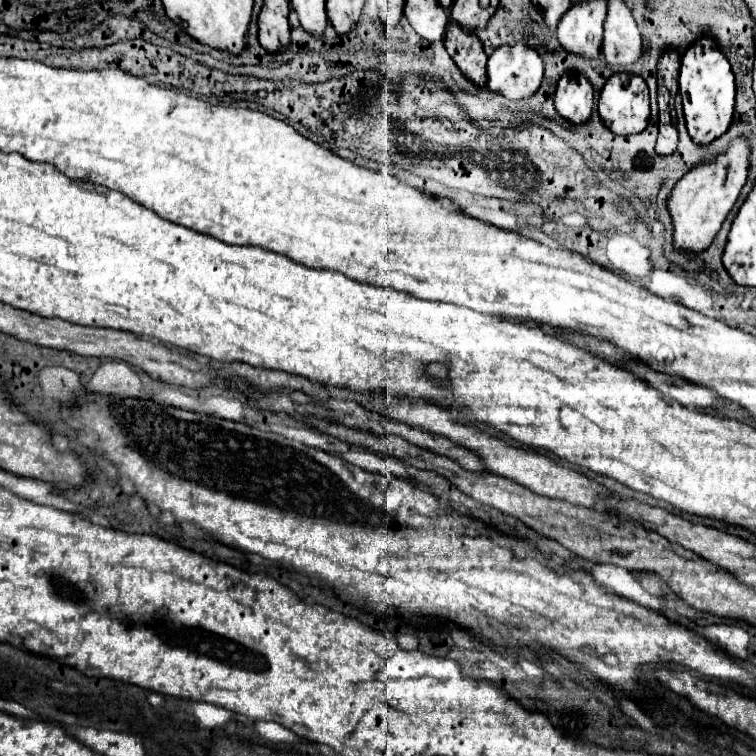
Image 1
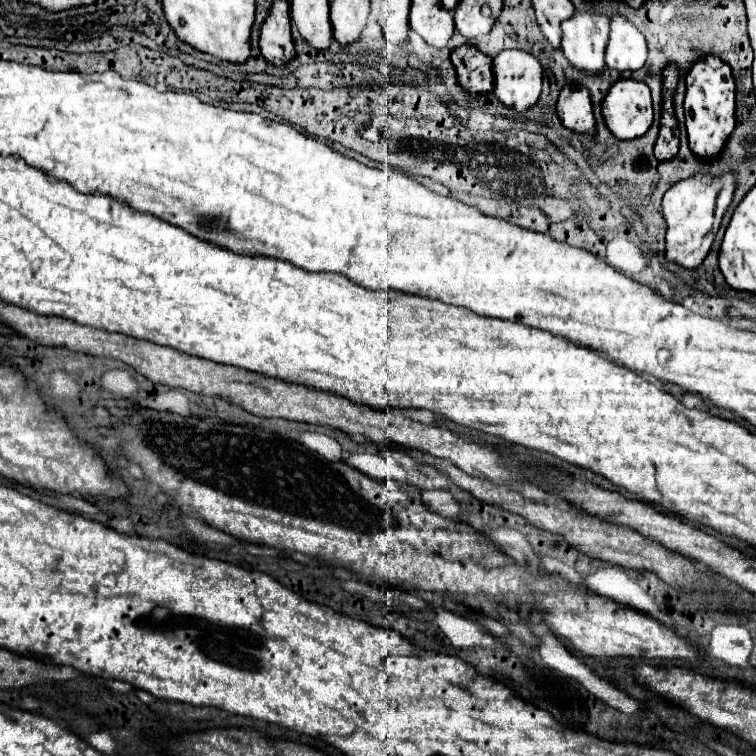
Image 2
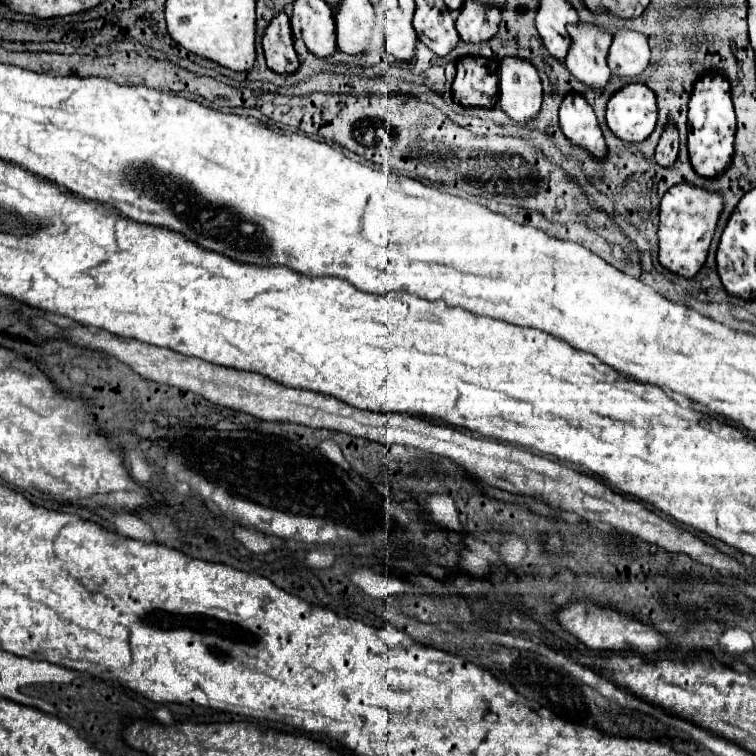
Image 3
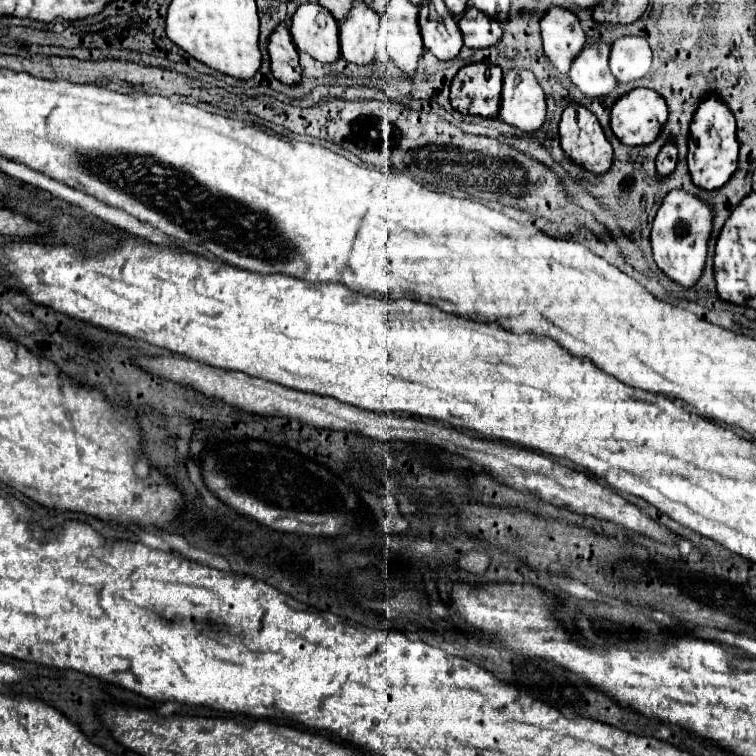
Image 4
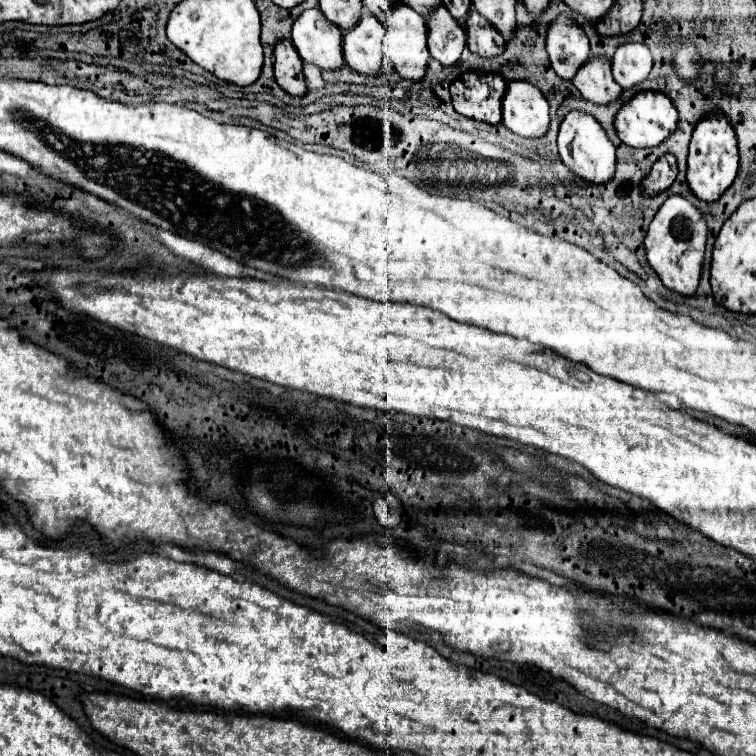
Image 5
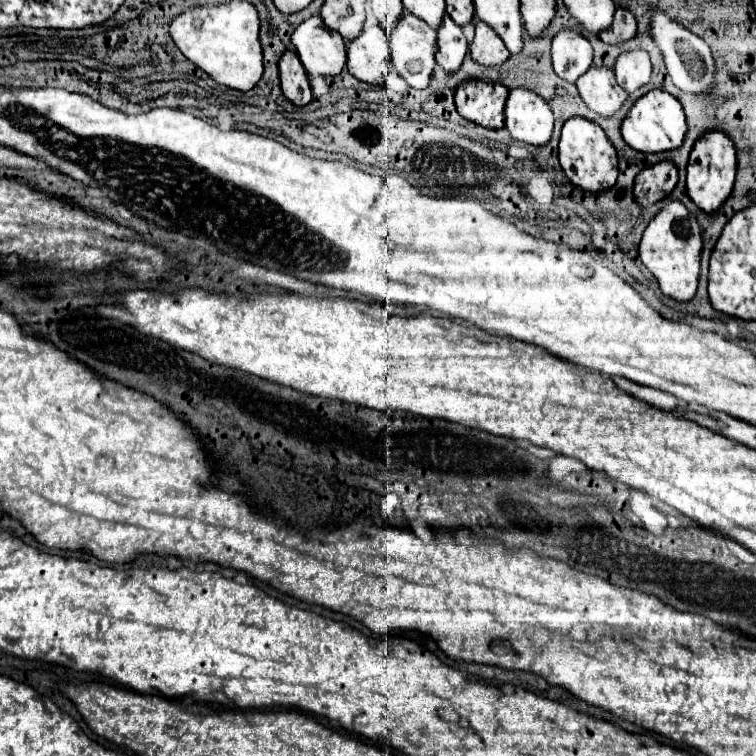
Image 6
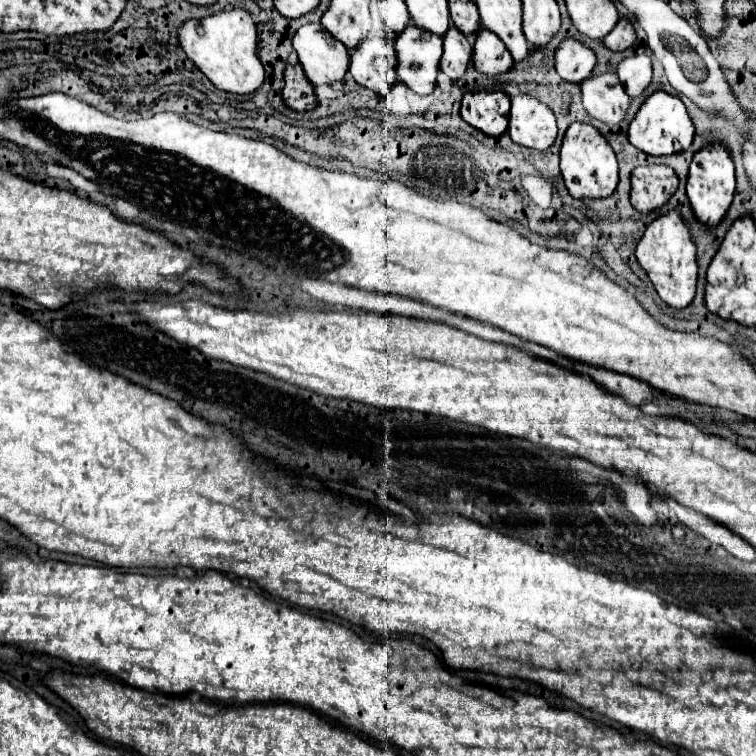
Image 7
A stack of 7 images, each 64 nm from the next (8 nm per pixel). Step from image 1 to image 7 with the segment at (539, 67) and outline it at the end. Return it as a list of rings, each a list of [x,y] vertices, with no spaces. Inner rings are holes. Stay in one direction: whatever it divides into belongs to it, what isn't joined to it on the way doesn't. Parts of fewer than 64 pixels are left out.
[[[512,96],[510,102],[510,138],[534,150],[550,148],[558,134],[552,110],[534,96]]]

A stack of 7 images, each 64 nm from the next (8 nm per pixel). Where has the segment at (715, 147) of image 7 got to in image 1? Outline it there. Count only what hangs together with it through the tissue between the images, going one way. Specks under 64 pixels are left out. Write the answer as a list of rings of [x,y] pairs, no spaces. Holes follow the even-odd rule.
[[[702,34],[696,38],[682,54],[680,64],[680,96],[684,102],[684,116],[686,116],[686,128],[690,136],[698,144],[708,144],[710,140],[724,134],[732,122],[734,112],[734,74],[730,70],[730,64],[720,52],[716,40],[712,40],[710,34]]]

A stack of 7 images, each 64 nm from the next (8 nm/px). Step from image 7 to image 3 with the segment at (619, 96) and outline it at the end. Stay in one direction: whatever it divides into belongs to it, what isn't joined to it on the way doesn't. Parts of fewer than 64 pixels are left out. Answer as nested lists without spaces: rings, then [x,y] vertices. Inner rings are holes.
[[[588,22],[568,24],[568,34],[572,36],[572,48],[568,48],[566,56],[568,70],[590,86],[604,86],[610,78],[606,56],[612,36]]]

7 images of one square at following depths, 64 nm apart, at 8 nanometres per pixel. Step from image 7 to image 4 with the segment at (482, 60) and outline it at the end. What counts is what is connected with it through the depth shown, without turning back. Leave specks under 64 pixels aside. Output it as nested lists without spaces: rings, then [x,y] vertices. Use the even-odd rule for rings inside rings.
[[[466,8],[464,16],[458,22],[464,46],[468,48],[488,48],[494,46],[502,36],[502,26],[492,20],[492,16],[484,16],[478,8]]]

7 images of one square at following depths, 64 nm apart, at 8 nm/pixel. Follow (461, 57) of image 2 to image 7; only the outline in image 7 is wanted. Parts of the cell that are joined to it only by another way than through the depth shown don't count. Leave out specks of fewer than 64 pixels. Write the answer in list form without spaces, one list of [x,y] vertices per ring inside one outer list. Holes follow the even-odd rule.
[[[464,92],[460,116],[488,136],[502,136],[508,128],[508,108],[506,92]]]

